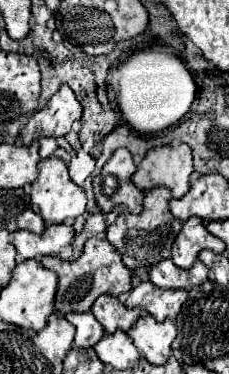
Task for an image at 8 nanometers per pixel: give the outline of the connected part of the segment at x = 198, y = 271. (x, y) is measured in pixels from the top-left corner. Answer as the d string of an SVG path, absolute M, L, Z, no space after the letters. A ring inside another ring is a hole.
M163 259L161 263L149 267L149 279L157 287L163 287L163 289L191 291L199 283L203 283L207 279L207 275L209 275L209 271L201 261L197 261L191 269L181 269L171 259Z

